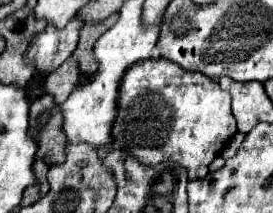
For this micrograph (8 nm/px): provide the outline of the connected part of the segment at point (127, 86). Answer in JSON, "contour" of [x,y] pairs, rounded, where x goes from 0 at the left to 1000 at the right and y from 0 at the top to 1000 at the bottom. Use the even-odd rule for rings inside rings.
{"contour":[[[535,277],[520,296],[491,296],[462,333],[447,399],[440,399],[432,549],[418,568],[410,653],[418,653],[418,690],[454,700],[469,728],[491,728],[505,756],[520,756],[535,775],[637,756],[637,765],[681,784],[696,850],[711,850],[762,812],[762,775],[777,765],[784,737],[799,737],[813,718],[813,700],[835,681],[835,653],[850,653],[857,624],[864,624],[864,559],[842,512],[842,437],[806,418],[791,371],[769,371],[725,333],[674,333],[608,277]],[[601,531],[623,531],[630,549],[615,559]],[[601,568],[608,577],[623,568],[615,615],[601,615],[601,596],[608,596]]]}

